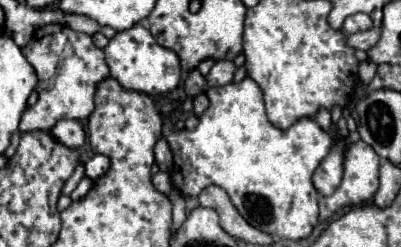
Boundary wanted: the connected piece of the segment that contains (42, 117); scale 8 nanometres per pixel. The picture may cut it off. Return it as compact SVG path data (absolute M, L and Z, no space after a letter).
M60 24L38 28L22 50L38 74L38 102L30 106L20 120L20 132L50 130L62 118L86 120L94 108L96 84L110 76L104 52L92 44L92 38Z

